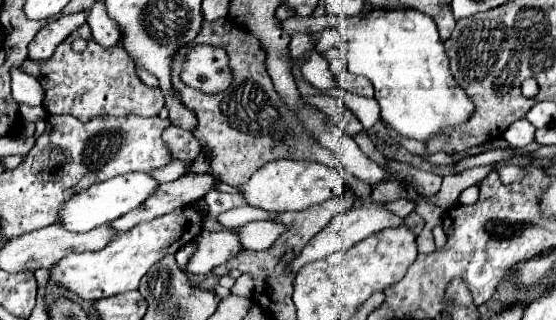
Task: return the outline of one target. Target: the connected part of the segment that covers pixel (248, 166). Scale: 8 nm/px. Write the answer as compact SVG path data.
M227 17L213 23L203 21L203 31L193 41L195 45L207 43L223 47L229 53L233 69L233 85L219 95L203 95L203 91L187 87L179 77L183 65L173 65L171 73L173 87L183 95L183 105L191 107L197 113L199 123L193 129L193 135L201 145L209 149L211 173L217 179L229 185L243 185L253 175L253 171L273 159L309 159L325 163L339 171L343 169L339 159L333 157L333 153L329 153L327 149L319 147L309 135L305 135L297 121L289 115L271 83L271 77L267 75L265 51L253 35L243 31L243 27Z

